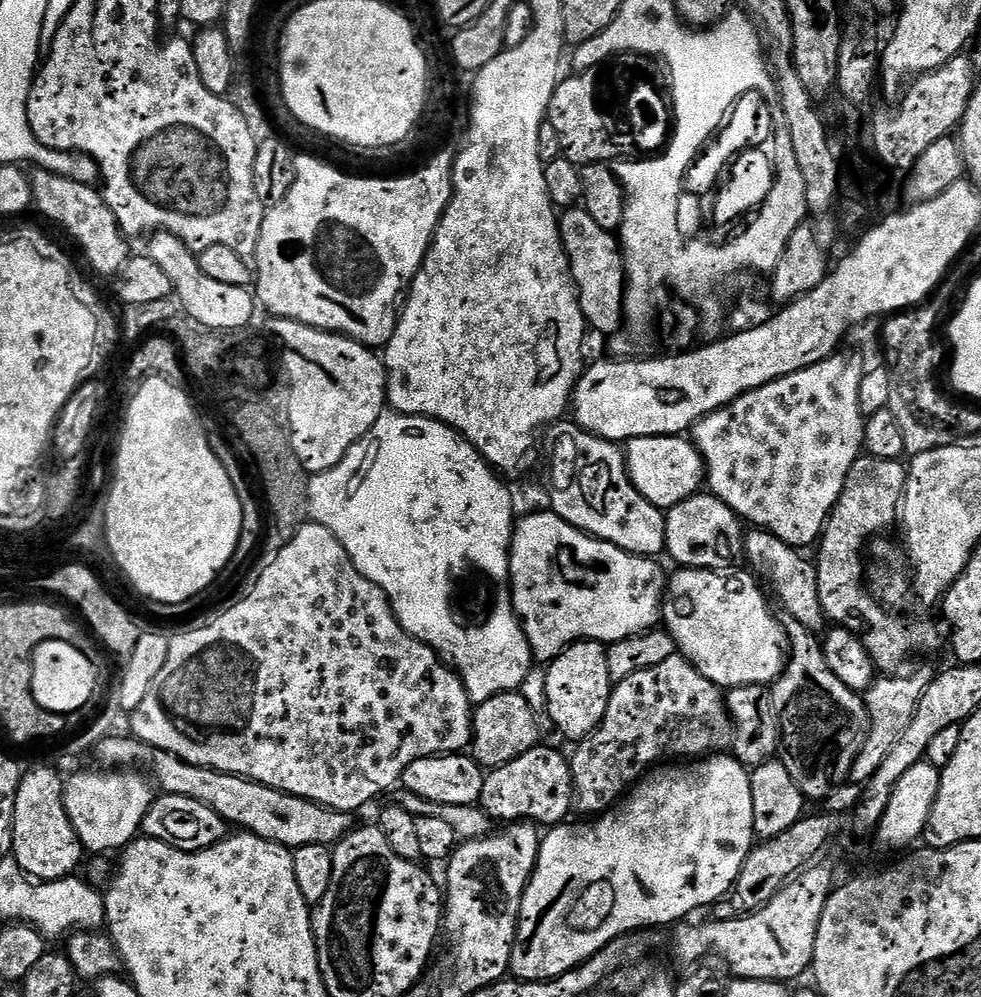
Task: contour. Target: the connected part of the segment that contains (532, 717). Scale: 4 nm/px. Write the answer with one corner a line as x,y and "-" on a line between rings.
519,691
500,693
479,704
473,711
473,759
481,767
491,770
505,765
535,747
540,742
538,717

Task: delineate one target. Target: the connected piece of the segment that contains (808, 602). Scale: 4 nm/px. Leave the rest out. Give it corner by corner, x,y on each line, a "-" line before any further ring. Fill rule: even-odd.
753,527
744,537
744,560
747,567
757,577
768,579
767,587
772,587
771,595
780,599
780,604
787,615
793,616
802,626
806,626
814,633
825,631
826,617
822,610
822,598
818,598
818,574
816,565
808,560
799,548
792,548
782,538
773,532
766,532
763,528
-
825,624
825,626
824,626

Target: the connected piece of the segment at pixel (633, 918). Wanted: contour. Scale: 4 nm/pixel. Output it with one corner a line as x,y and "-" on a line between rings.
713,754
707,758
697,759
695,762
672,762
667,766
657,766
647,773
643,778
636,781
634,787
621,799
619,802
612,805
607,812
603,813
599,818
592,818
589,824
570,824
571,822
563,822
556,827
549,827
547,831
543,833
540,841
540,853
536,859
536,868
532,872
530,882
526,886
524,891
524,897
520,903
520,919
516,925
516,941
514,942
514,950
512,951
512,966
510,969
511,975
518,980
555,980
557,976
566,974
571,968
577,968
579,964
583,964
584,961
589,960
594,954
598,954
604,949
611,940
616,940
620,936
625,934
636,934
641,930
640,928
656,928
659,924
669,924
669,926
675,925
677,922
683,921
691,912
696,912
699,908
704,908
715,905
717,902
725,899
731,893
732,889
736,886
736,879
738,874
742,870
742,866
746,862
746,858
752,853
754,847
754,837
756,831
754,830
754,798
750,794
750,782
752,781
749,769
745,768
735,755
732,754

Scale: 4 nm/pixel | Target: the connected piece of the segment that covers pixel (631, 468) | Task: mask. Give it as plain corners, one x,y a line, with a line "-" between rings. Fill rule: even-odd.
643,436
627,441
628,473
642,498
667,510
686,498
697,495
705,487
704,459
691,439
678,436

